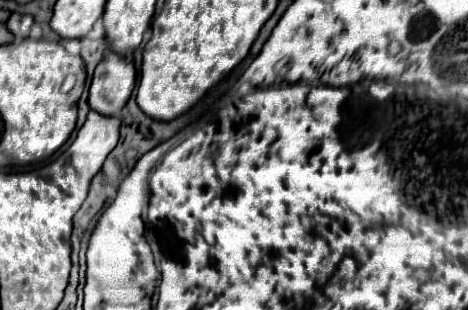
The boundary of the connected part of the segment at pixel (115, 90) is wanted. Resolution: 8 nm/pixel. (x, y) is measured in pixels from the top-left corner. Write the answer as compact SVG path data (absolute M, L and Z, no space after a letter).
M105 55L93 75L87 99L89 107L103 117L119 115L127 99L131 97L135 79L137 71L133 61L113 59L113 55Z

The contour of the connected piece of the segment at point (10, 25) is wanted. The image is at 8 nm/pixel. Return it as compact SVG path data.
M13 13L7 21L7 29L15 35L15 41L21 41L21 39L27 39L29 37L29 29L33 25L33 17L31 15L19 15L19 13Z

